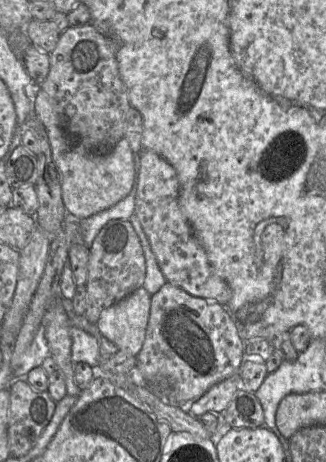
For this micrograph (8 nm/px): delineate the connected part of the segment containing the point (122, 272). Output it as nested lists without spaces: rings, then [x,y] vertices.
[[[112,220],[97,234],[89,248],[85,318],[96,324],[102,311],[143,287],[146,276],[144,252],[127,220]]]

